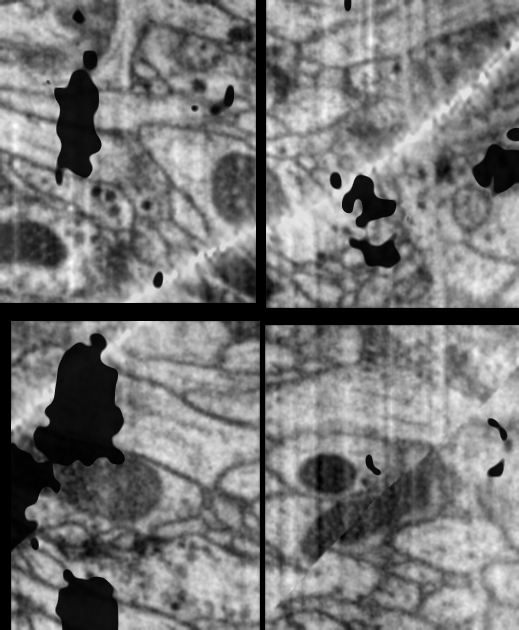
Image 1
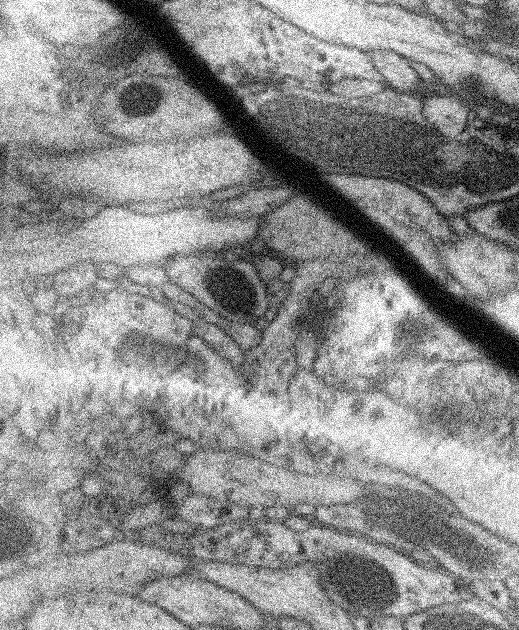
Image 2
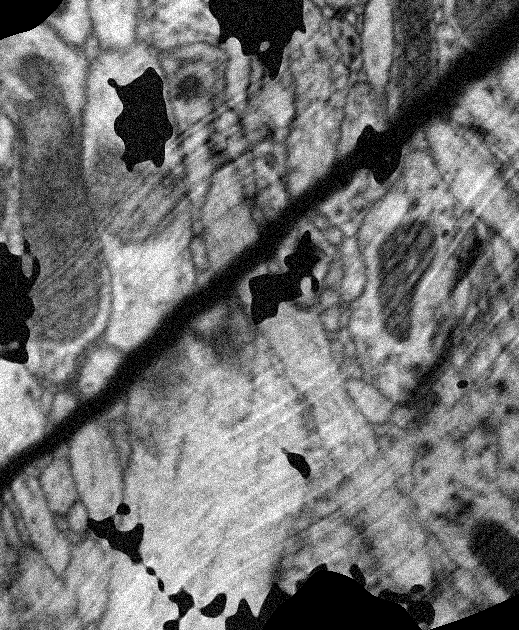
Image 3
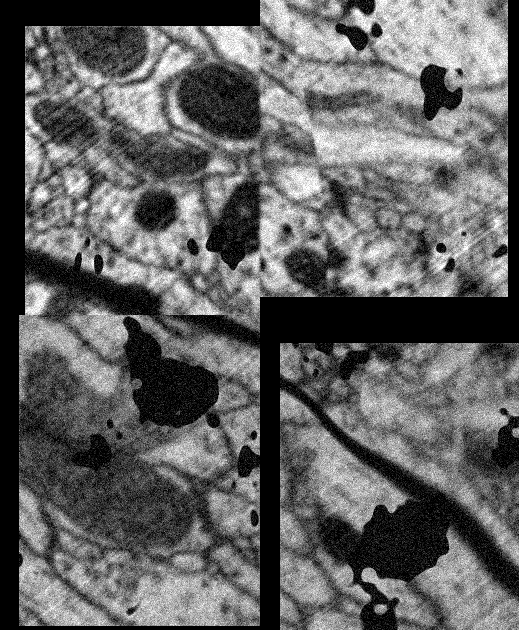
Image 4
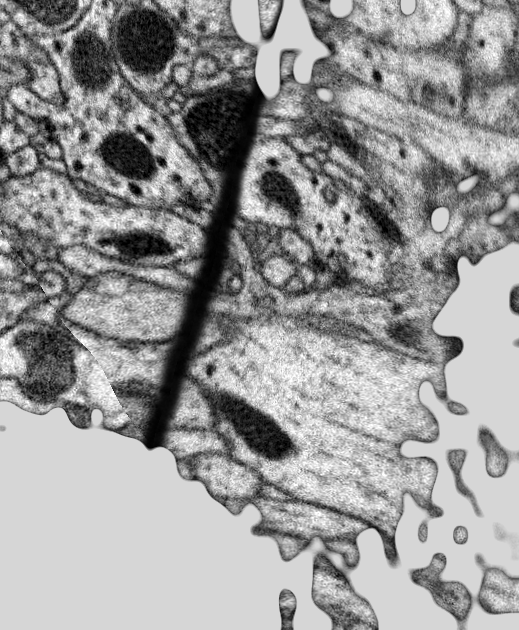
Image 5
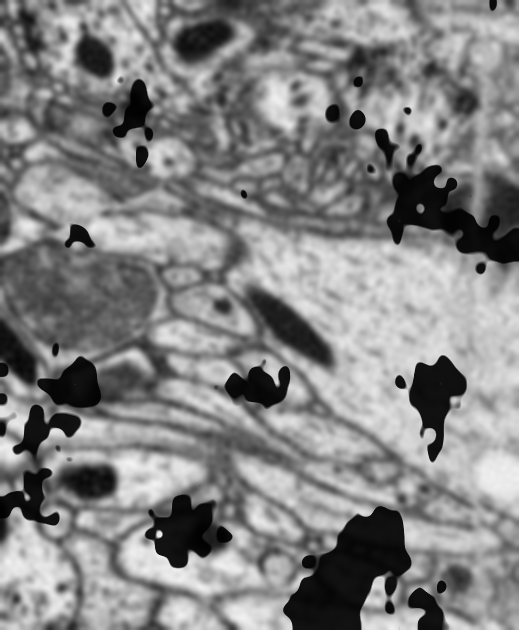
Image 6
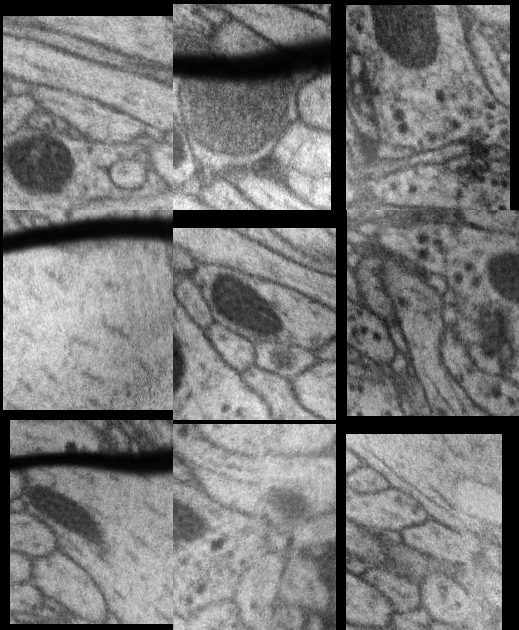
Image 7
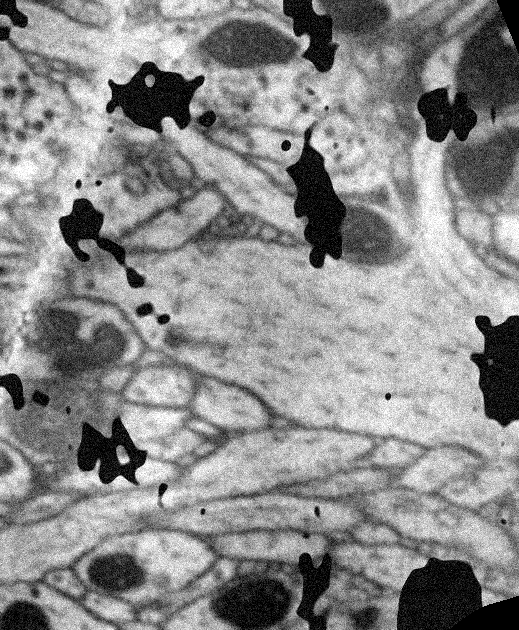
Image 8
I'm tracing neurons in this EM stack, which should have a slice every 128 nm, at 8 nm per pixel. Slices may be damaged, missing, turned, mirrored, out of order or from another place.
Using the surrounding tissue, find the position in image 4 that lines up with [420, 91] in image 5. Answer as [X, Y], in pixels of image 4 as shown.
[482, 136]

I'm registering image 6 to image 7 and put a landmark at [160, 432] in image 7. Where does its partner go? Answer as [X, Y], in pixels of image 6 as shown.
[355, 137]

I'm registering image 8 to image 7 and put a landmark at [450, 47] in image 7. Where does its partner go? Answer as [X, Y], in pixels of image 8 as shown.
[11, 88]

